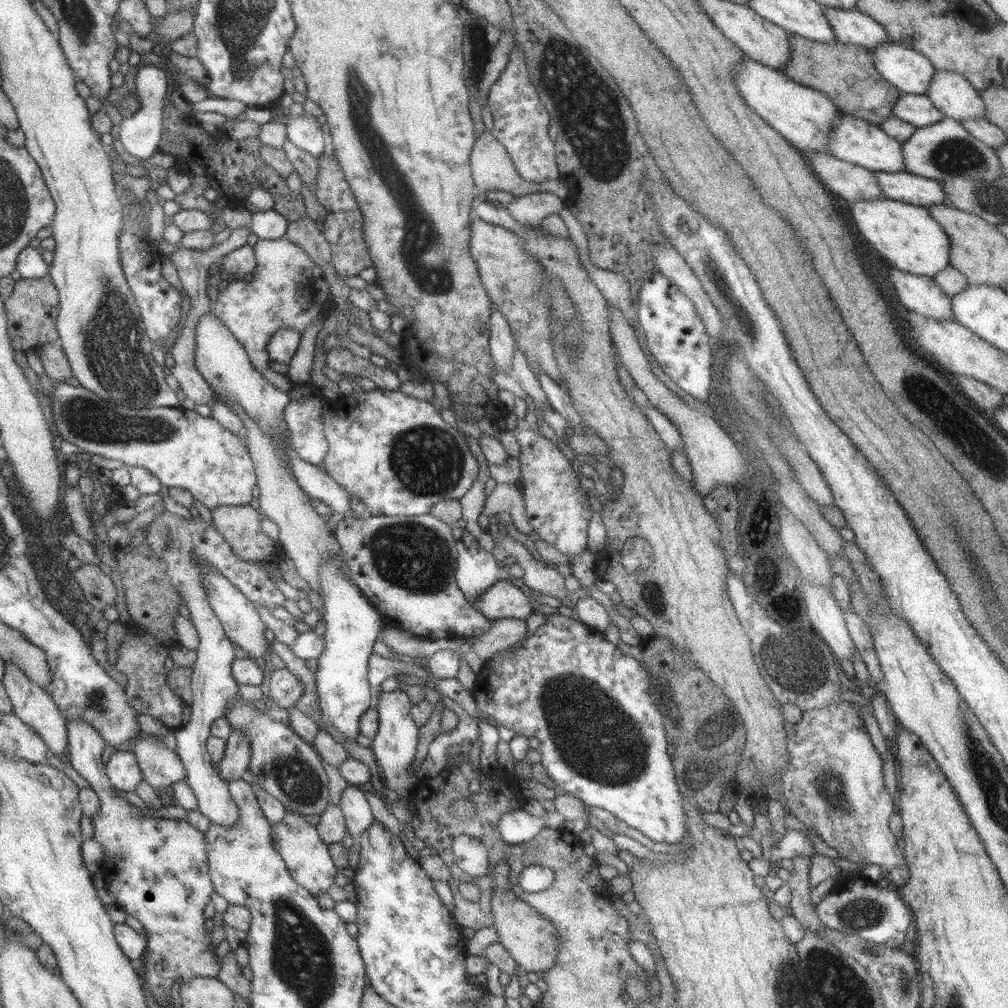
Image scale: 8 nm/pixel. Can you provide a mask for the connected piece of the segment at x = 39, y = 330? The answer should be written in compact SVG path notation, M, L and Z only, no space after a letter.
M47 274L41 279L18 279L13 290L3 298L7 318L7 334L13 350L35 350L45 343L58 342L56 318L58 313L58 294Z

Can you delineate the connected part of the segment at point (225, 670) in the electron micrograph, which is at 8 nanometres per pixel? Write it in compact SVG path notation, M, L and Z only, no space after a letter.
M163 507L163 510L159 511L159 514L151 519L151 524L145 526L143 533L145 533L145 543L149 545L148 549L151 549L151 552L163 561L167 579L169 579L171 587L177 591L179 599L183 601L182 604L187 607L191 624L194 626L196 635L198 636L198 647L196 648L197 660L188 671L190 676L190 689L192 692L192 701L189 704L191 707L191 715L189 716L190 721L181 725L179 728L174 729L176 745L173 751L183 763L186 772L186 783L187 786L191 788L191 792L195 795L198 812L203 814L205 818L208 818L210 824L216 824L223 828L232 828L232 826L238 821L239 812L231 799L227 783L224 780L221 780L218 777L218 774L213 771L213 766L211 766L212 762L207 754L205 745L207 737L210 735L210 722L216 718L222 717L226 713L226 710L232 705L232 702L239 697L237 693L238 684L231 675L231 662L233 662L235 658L233 654L234 644L227 638L227 635L224 633L215 613L209 608L209 602L207 602L207 596L205 596L203 584L201 584L201 570L199 570L201 569L201 566L199 565L201 565L201 563L209 563L209 565L213 565L213 567L217 569L217 573L219 573L221 577L225 577L235 589L239 590L239 593L245 596L245 599L249 600L251 603L261 605L261 607L269 612L273 611L276 607L283 606L285 604L285 598L261 568L257 568L255 564L249 564L247 561L237 559L233 555L233 552L231 552L229 544L223 540L223 536L213 528L212 524L203 522L203 519L199 516L187 520L175 516L175 514L171 514L171 512Z

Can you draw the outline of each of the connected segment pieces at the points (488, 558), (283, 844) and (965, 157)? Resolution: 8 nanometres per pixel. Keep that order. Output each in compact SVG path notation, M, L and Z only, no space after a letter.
M451 526L457 552L455 581L465 601L471 606L487 588L498 581L511 581L507 567L497 566L492 554L480 548L466 529Z
M285 812L284 817L270 826L270 839L275 852L279 854L284 862L287 872L291 878L306 888L312 895L327 892L327 888L333 883L339 868L331 860L328 845L318 835L316 827L310 825L303 819L303 815L293 812Z
M945 116L929 126L916 127L911 136L901 143L901 156L907 173L937 182L955 177L989 182L1003 179L1003 169L994 149L971 136L959 121Z

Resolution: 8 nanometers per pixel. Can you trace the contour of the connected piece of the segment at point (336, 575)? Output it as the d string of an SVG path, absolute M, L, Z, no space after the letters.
M337 557L327 559L319 567L319 595L323 599L325 619L325 646L317 658L315 674L318 708L329 724L350 739L358 734L358 718L369 708L371 692L367 683L367 661L372 654L371 645L380 639L381 617L369 604L353 582L345 579L339 571L341 561Z

